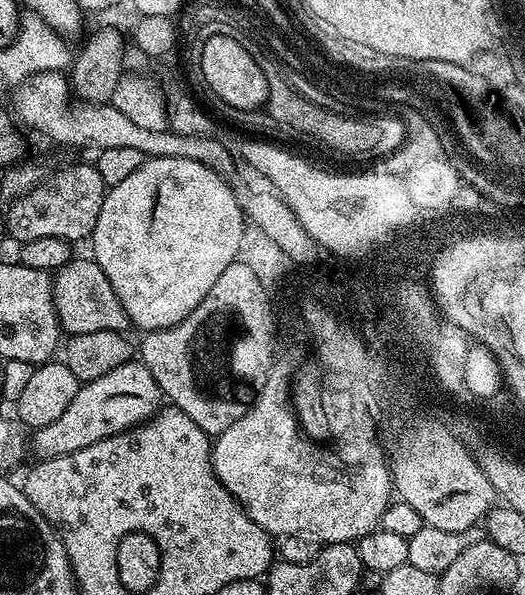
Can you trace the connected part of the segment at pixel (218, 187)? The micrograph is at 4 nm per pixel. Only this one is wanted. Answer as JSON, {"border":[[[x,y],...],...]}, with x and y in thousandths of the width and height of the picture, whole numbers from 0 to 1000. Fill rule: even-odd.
{"border":[[[303,262],[299,266],[278,266],[274,277],[257,284],[257,291],[250,291],[250,297],[240,297],[234,304],[227,304],[227,311],[202,319],[196,351],[189,351],[189,371],[181,378],[173,397],[173,410],[177,408],[173,429],[192,447],[196,459],[204,459],[204,472],[211,472],[227,506],[246,526],[248,538],[259,548],[263,543],[272,553],[270,558],[282,560],[301,556],[312,550],[335,550],[339,543],[347,543],[381,513],[387,499],[394,499],[394,492],[402,492],[402,486],[410,479],[410,472],[417,472],[425,452],[432,452],[440,445],[453,403],[470,387],[470,366],[461,350],[461,336],[406,287],[410,286],[404,279],[349,264]]]}

